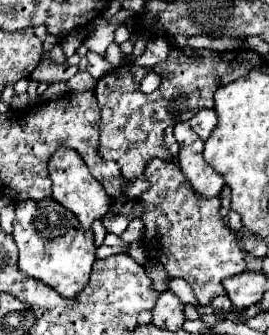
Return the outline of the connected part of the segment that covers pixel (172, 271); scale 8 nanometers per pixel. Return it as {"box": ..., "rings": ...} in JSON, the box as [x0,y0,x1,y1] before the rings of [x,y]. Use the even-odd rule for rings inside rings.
{"box":[140,158,246,304],"rings":[[[154,158],[146,172],[150,182],[148,192],[140,202],[146,208],[142,222],[146,226],[144,246],[150,248],[150,256],[160,260],[170,278],[184,278],[192,284],[198,304],[210,304],[210,298],[226,294],[222,280],[234,274],[246,272],[244,250],[240,248],[234,230],[230,230],[220,216],[220,196],[206,198],[194,194],[190,182],[184,178],[176,162]]]}

